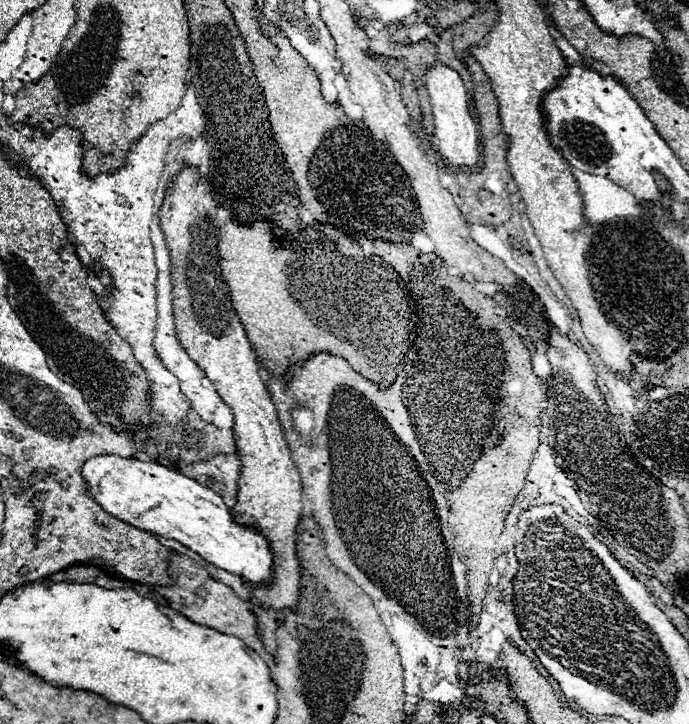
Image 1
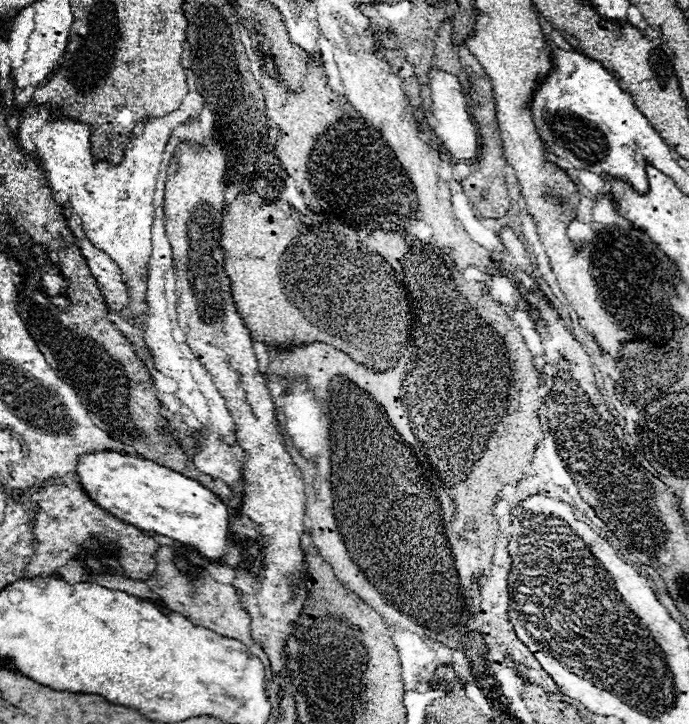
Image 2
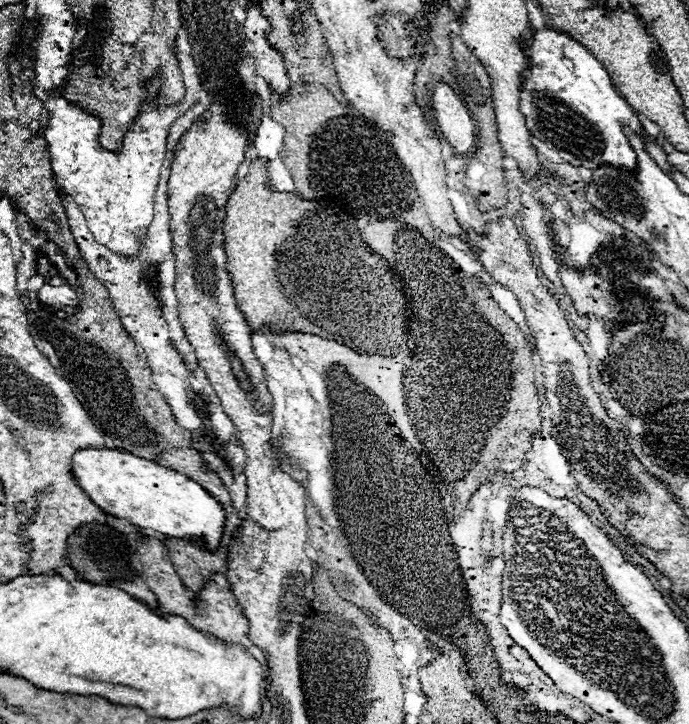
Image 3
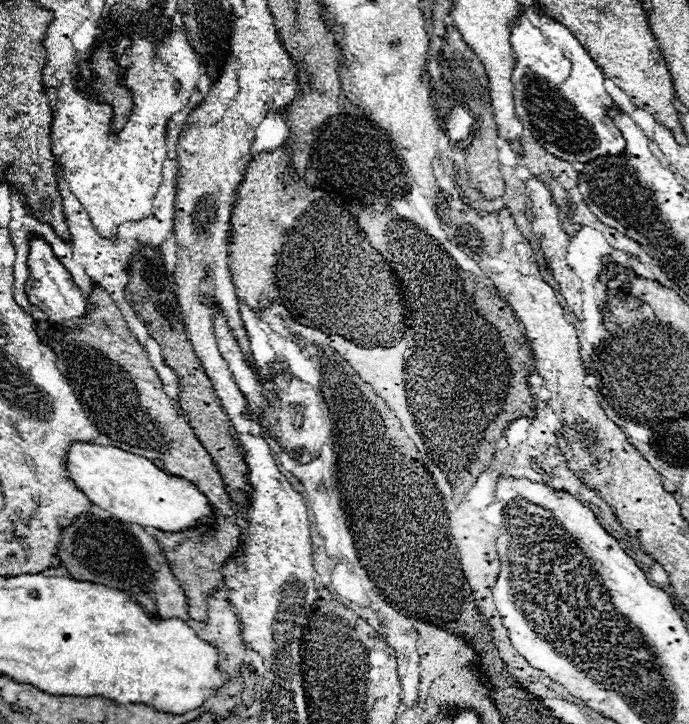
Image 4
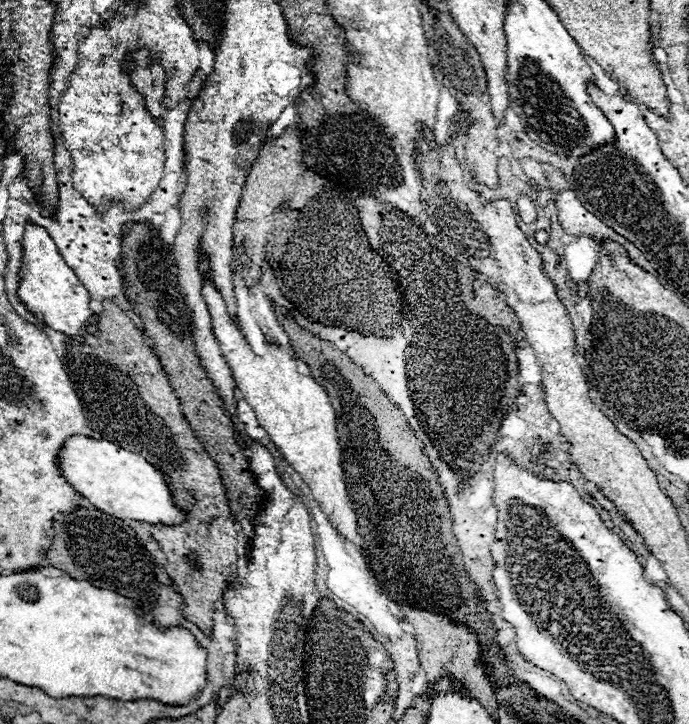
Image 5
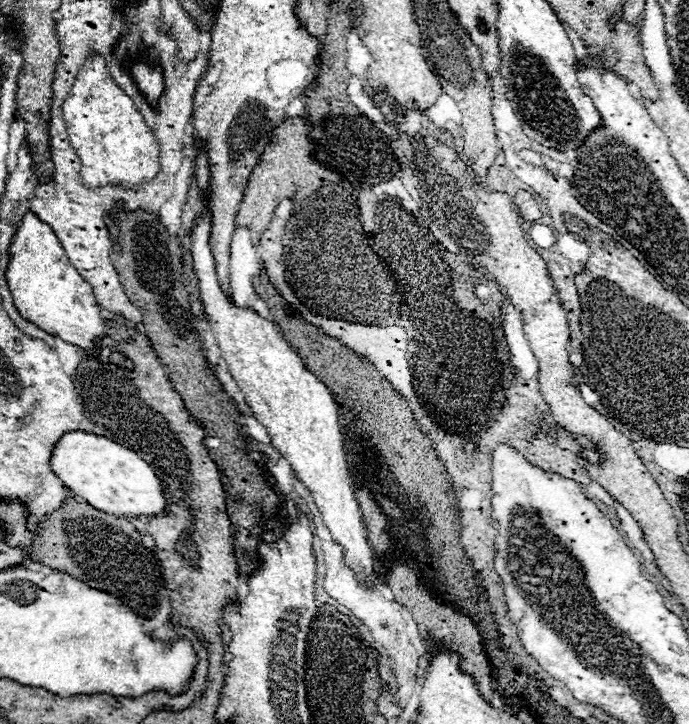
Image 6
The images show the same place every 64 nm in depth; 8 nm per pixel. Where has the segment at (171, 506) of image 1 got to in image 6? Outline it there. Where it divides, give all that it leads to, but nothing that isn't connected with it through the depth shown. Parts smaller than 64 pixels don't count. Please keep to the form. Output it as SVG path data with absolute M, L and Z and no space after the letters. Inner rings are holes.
M66 432L52 450L50 468L76 496L84 498L90 506L116 516L150 516L164 510L164 496L160 480L152 466L142 460L134 450L128 450L106 436L92 432Z

